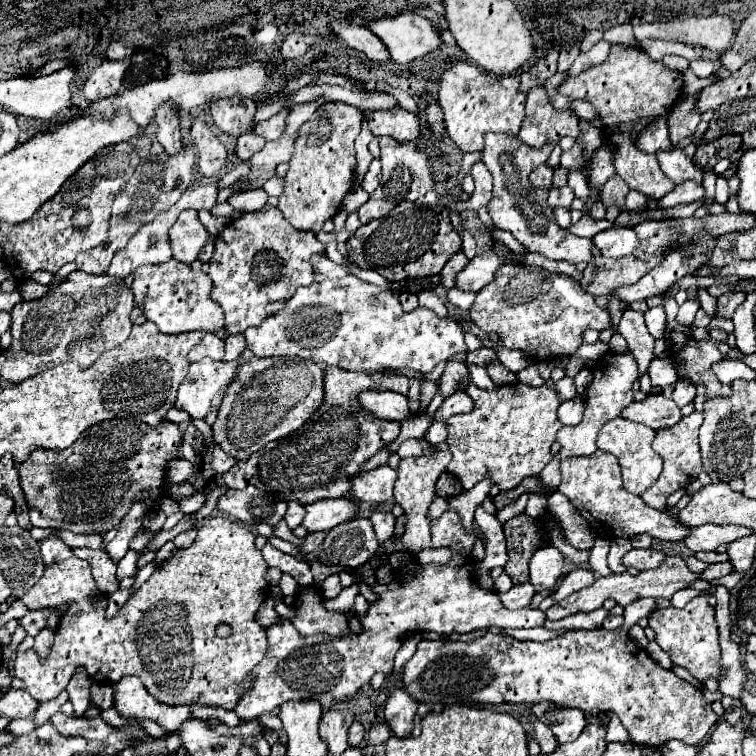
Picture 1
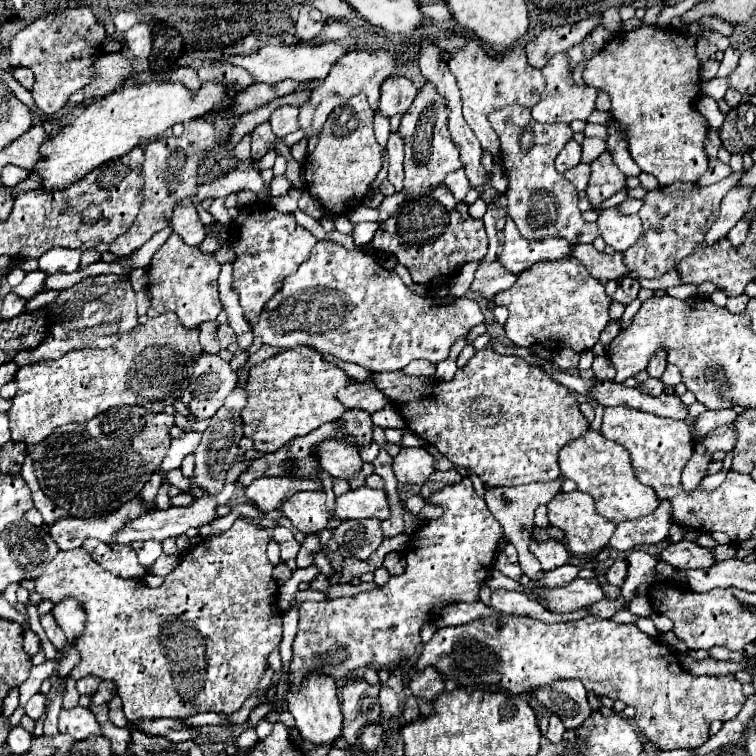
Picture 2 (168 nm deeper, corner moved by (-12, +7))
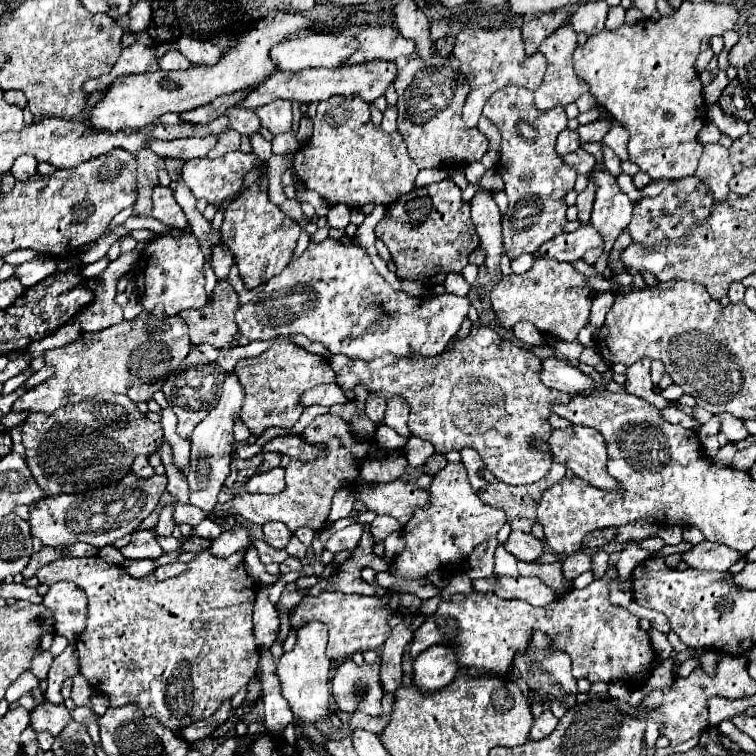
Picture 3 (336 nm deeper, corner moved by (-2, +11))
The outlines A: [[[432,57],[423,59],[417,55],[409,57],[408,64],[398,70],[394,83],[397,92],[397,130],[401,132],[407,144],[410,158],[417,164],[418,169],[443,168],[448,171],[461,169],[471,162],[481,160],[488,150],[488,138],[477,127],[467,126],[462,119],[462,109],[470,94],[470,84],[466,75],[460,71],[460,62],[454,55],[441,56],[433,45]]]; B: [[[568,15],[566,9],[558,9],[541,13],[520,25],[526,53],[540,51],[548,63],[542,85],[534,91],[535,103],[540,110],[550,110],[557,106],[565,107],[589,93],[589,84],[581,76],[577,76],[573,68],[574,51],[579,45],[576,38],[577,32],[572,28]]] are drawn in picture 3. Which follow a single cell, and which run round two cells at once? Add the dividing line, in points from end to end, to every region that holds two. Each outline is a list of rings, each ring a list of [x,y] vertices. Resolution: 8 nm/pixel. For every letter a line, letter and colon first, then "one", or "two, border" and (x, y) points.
A: one
B: two, border (568, 21), (565, 21), (552, 31), (539, 44), (538, 50)

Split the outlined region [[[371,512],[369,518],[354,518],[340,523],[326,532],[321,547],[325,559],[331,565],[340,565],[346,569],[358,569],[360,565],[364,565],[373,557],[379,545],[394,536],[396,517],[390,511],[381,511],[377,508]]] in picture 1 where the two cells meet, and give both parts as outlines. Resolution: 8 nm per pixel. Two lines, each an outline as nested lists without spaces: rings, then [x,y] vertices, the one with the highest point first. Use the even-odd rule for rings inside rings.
[[[374,508],[371,512],[369,518],[374,529],[374,534],[382,544],[394,536],[394,526],[397,519],[390,511],[381,511],[380,509]]]
[[[370,518],[340,523],[326,532],[321,543],[323,555],[331,565],[354,570],[369,561],[379,545]]]

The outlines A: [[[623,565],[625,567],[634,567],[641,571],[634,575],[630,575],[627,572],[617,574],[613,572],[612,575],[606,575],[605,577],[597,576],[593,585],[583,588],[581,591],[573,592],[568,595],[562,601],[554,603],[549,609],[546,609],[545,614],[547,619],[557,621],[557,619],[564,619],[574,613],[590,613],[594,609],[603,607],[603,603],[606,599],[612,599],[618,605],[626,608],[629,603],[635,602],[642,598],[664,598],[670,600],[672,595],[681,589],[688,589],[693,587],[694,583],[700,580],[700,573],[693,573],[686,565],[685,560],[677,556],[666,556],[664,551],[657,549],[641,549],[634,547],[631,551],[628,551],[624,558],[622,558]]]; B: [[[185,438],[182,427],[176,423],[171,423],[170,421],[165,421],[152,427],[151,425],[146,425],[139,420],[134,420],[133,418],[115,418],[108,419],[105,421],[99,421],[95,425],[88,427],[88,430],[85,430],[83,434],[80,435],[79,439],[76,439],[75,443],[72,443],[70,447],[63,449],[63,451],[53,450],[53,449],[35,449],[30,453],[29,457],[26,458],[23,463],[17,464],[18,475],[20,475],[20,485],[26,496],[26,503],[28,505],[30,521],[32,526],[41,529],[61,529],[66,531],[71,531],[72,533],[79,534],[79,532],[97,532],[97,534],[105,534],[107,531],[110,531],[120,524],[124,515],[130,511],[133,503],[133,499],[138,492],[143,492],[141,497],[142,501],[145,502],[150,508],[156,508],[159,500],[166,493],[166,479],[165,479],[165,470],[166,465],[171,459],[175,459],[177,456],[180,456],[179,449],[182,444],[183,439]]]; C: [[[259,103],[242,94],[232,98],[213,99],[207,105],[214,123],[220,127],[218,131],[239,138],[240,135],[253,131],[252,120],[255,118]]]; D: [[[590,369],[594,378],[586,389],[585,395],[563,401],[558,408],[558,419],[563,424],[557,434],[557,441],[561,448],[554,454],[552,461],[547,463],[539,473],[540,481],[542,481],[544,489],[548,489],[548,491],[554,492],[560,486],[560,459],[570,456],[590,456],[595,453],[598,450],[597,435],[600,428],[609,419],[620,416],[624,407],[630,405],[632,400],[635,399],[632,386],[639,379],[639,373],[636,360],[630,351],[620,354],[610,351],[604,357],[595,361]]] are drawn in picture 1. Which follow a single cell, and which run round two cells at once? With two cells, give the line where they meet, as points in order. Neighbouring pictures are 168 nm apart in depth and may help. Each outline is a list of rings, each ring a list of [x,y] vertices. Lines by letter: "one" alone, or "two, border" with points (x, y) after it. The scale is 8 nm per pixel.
A: two, border (667, 557), (659, 566), (641, 571)
B: one
C: one
D: two, border (583, 396), (584, 407), (581, 419), (574, 425), (563, 426)

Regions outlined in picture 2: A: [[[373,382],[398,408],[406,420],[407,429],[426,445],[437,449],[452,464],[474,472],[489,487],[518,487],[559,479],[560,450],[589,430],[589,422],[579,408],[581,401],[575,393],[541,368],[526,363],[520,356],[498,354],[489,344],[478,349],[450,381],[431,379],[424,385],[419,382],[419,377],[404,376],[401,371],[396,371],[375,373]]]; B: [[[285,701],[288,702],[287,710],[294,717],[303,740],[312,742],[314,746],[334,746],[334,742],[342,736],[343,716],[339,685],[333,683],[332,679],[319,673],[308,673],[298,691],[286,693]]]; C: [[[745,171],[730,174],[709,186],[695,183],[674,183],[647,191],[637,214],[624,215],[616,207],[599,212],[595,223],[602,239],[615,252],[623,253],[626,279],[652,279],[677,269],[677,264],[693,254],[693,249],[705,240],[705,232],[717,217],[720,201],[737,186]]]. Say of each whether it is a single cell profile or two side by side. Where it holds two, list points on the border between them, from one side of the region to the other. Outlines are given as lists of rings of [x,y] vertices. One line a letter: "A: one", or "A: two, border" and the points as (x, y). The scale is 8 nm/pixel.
A: one
B: one
C: two, border (637, 212), (642, 229), (636, 241), (622, 252)

